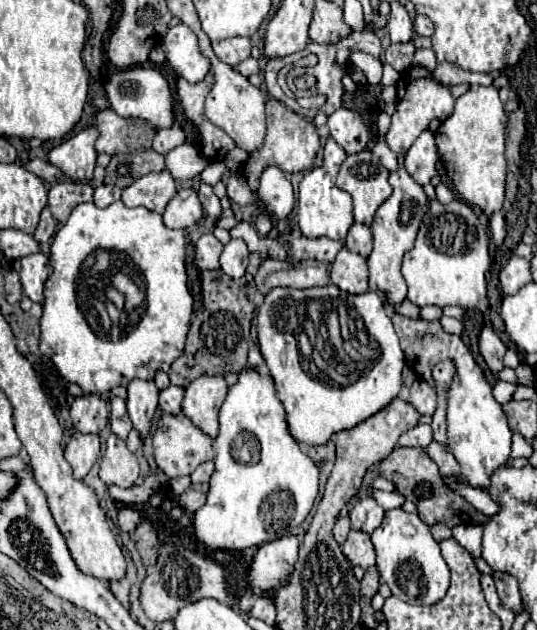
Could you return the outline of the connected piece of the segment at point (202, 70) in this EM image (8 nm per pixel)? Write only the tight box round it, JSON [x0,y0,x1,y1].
[160,23,210,83]

